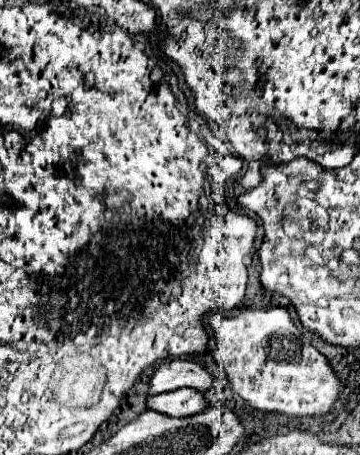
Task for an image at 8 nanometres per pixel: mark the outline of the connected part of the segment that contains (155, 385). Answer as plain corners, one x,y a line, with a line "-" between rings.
170,360
160,364
150,380
150,394
172,392
178,388
198,388
210,390
216,386
216,378
212,372
192,360

